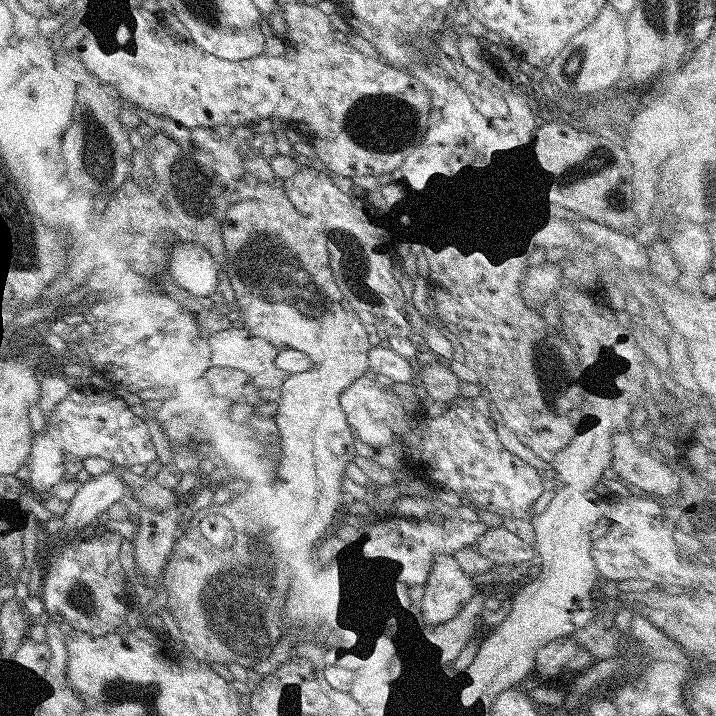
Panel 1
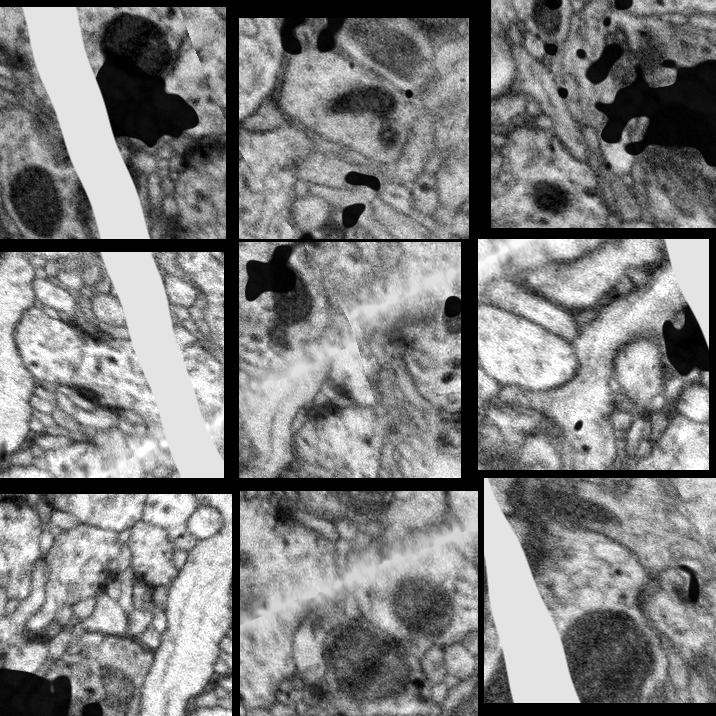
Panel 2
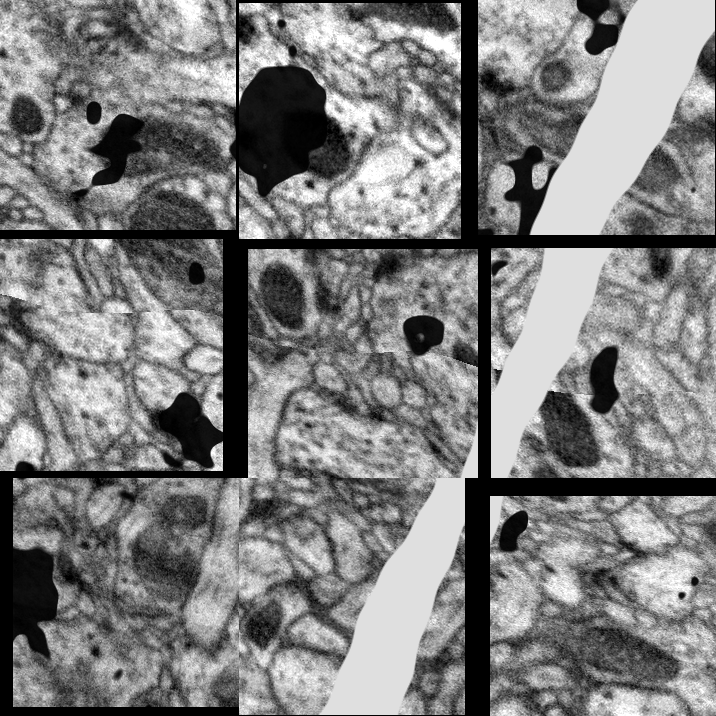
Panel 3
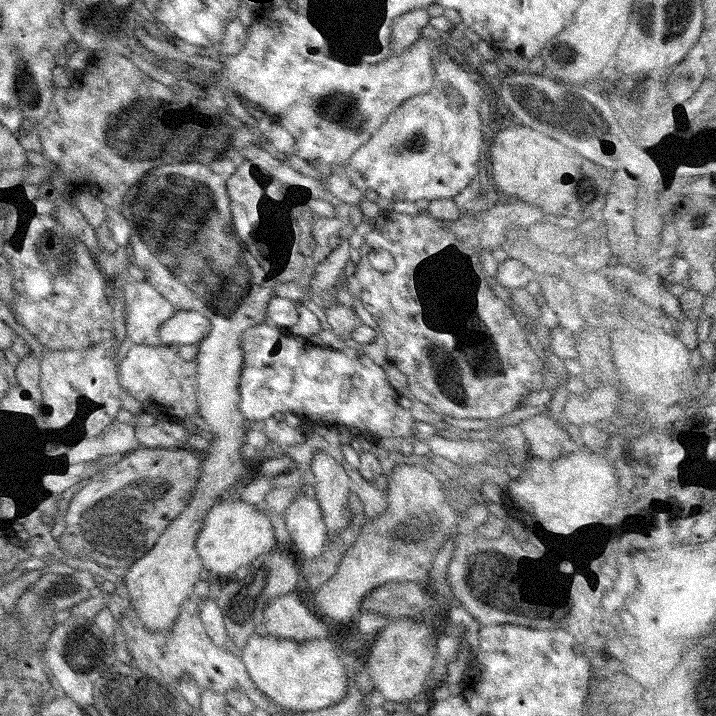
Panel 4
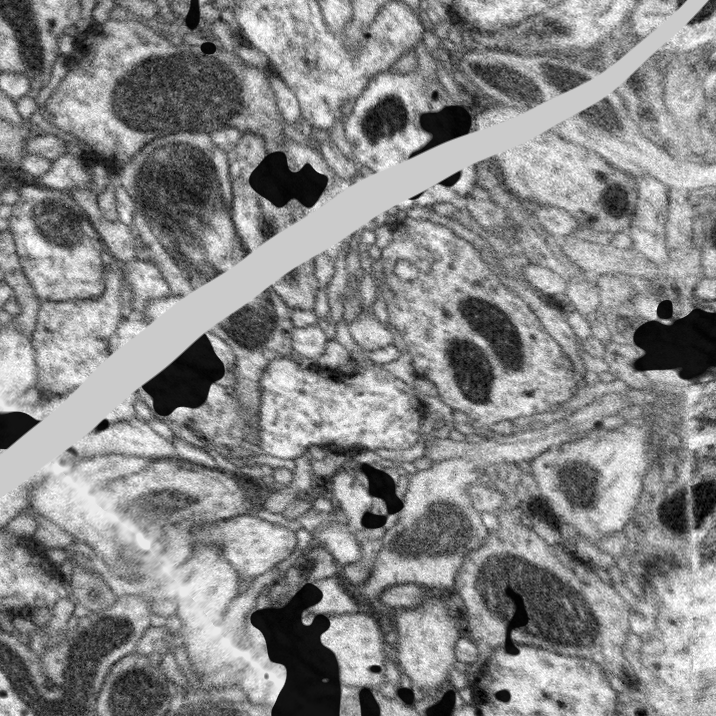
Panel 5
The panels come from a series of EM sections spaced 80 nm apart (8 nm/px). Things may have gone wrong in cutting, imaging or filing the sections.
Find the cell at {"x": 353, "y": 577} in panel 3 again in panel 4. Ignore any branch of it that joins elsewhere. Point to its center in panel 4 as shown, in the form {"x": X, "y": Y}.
{"x": 331, "y": 487}

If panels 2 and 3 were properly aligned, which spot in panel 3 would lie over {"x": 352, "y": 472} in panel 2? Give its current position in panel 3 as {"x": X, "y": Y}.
{"x": 664, "y": 617}

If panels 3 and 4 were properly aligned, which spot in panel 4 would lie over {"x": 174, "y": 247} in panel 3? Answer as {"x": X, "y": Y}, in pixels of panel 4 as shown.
{"x": 189, "y": 223}

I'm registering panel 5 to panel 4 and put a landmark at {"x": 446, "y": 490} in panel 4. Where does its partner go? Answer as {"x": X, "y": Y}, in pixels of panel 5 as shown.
{"x": 468, "y": 494}

